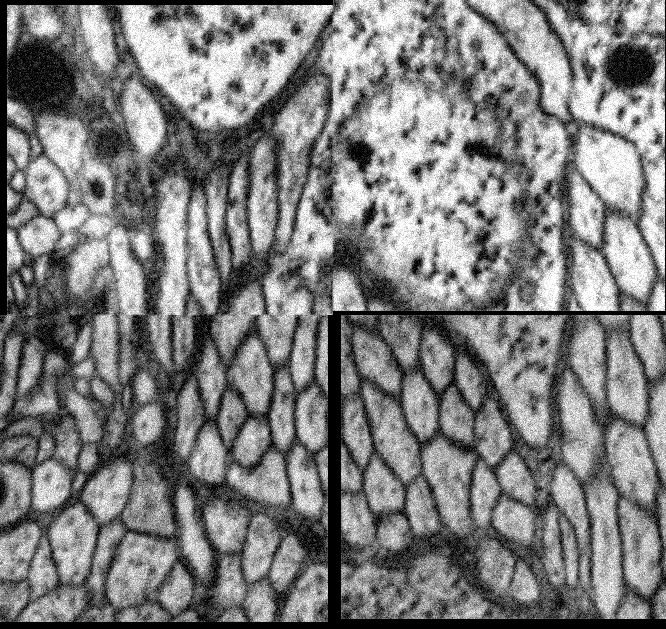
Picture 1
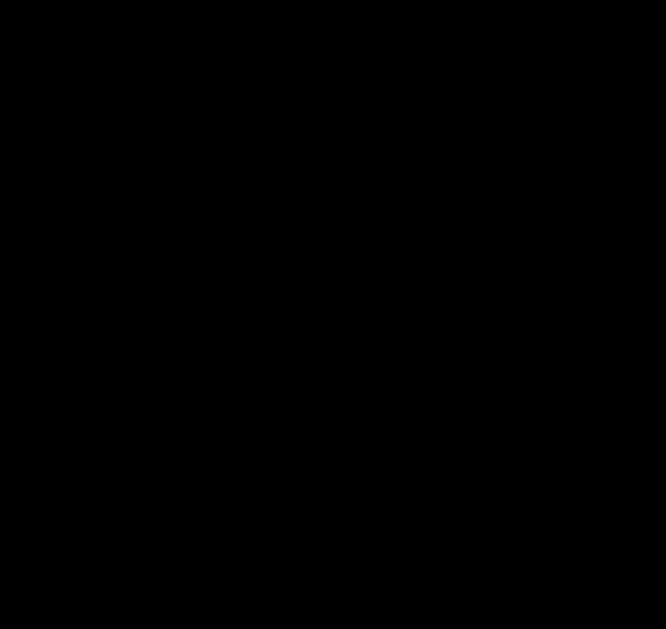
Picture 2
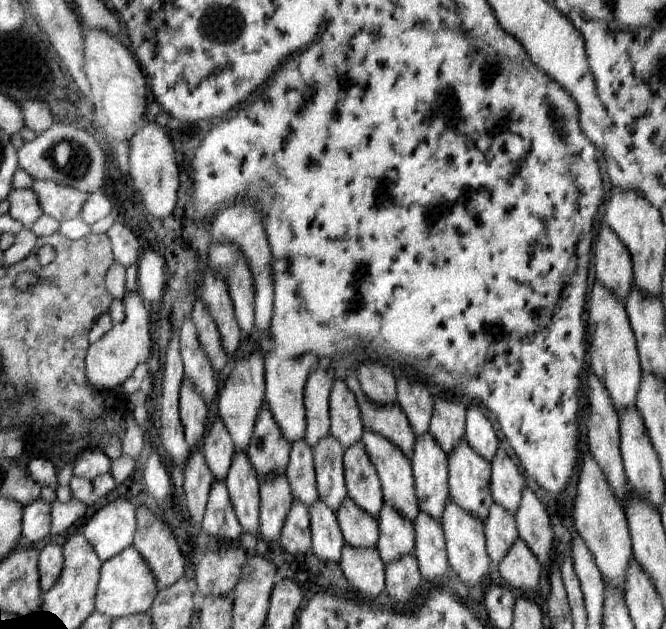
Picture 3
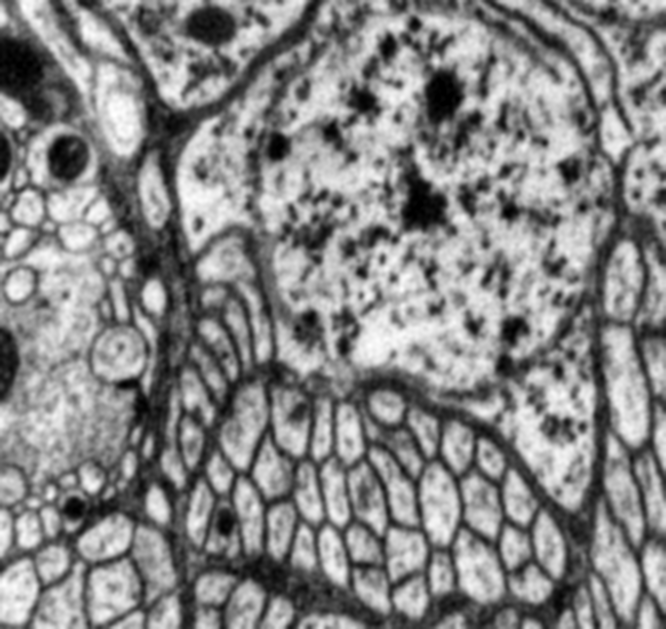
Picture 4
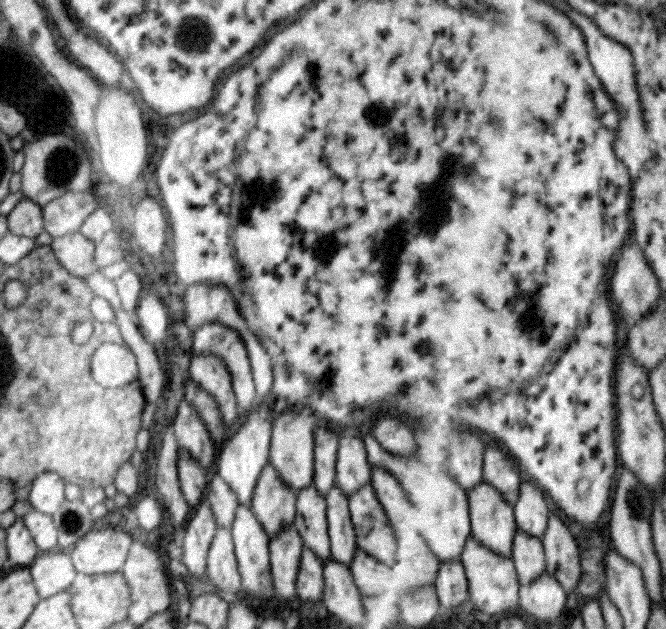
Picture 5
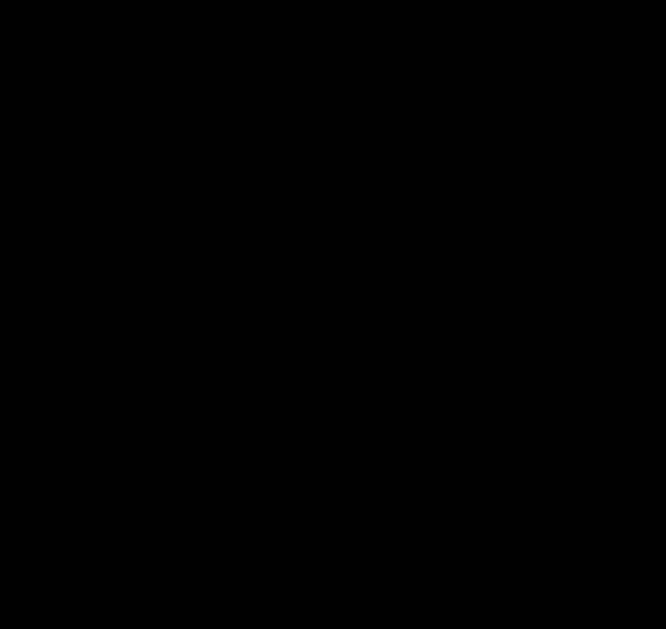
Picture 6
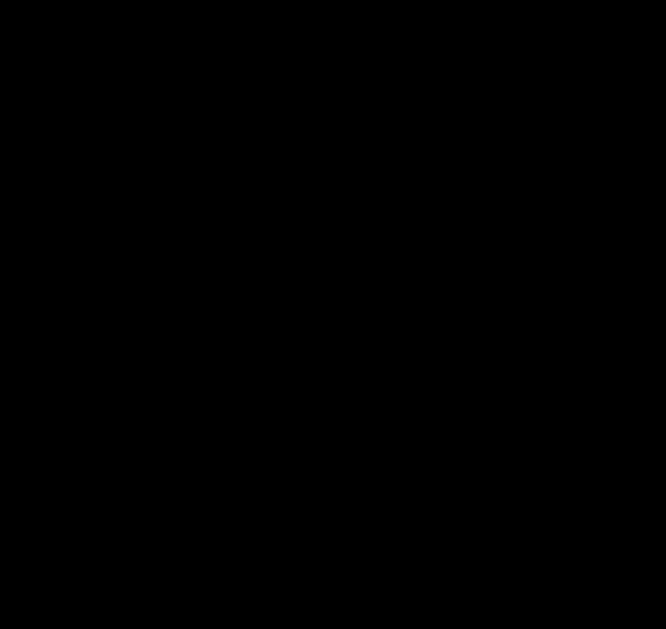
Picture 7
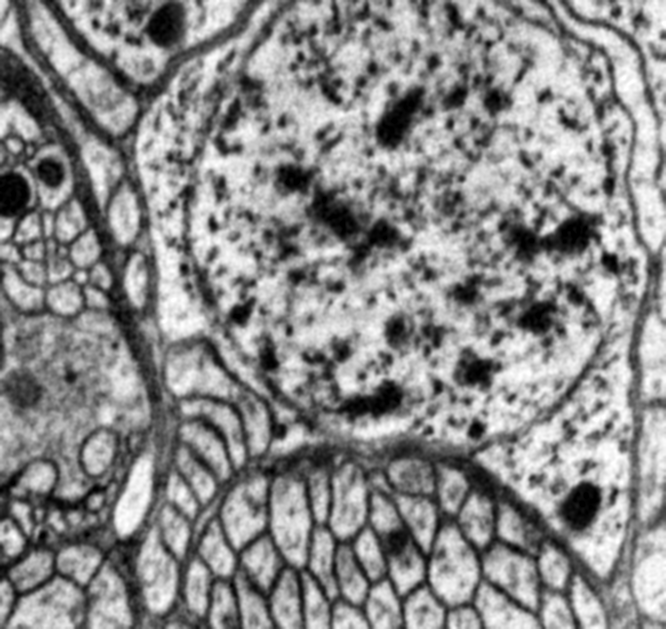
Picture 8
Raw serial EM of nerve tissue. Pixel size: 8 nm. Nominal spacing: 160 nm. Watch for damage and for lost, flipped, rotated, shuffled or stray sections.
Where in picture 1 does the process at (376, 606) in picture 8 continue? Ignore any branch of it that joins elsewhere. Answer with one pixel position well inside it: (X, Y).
(349, 478)

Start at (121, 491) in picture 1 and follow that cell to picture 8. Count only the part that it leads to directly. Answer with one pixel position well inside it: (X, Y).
(80, 562)

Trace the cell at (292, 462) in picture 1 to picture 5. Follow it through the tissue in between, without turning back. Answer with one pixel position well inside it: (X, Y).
(341, 595)

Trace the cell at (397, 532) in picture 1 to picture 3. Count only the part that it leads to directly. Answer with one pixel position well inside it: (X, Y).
(402, 576)

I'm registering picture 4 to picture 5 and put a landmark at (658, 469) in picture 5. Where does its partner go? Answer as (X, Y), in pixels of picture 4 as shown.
(656, 477)

